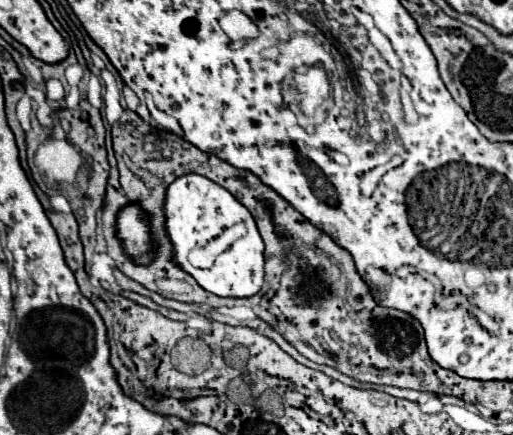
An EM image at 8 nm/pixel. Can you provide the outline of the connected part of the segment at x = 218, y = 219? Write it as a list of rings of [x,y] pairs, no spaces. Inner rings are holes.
[[[189,173],[177,177],[167,187],[165,201],[167,231],[175,245],[175,261],[191,273],[197,283],[221,297],[251,297],[263,285],[263,239],[249,209],[241,205],[227,189],[213,183],[211,179]],[[197,245],[231,245],[221,253],[211,269],[199,269],[189,263],[189,251]]]

